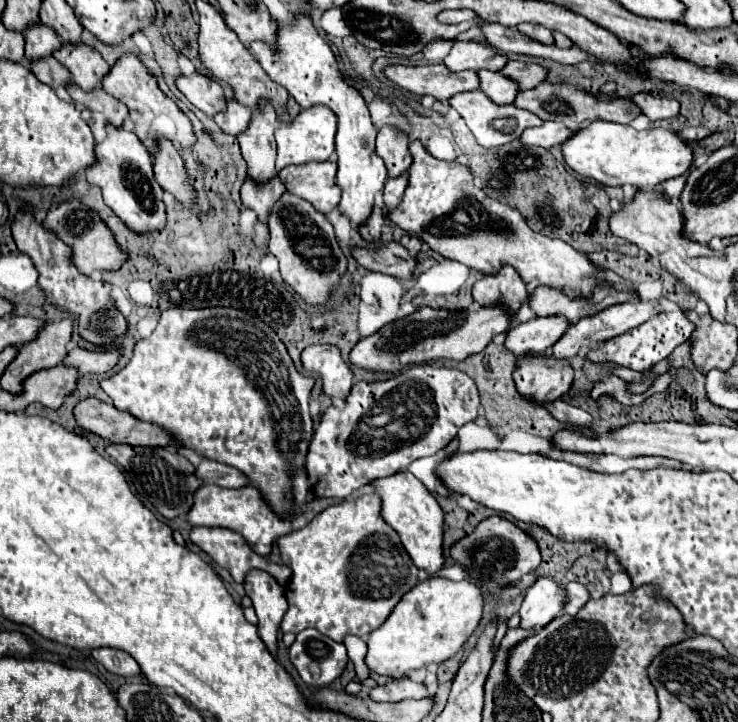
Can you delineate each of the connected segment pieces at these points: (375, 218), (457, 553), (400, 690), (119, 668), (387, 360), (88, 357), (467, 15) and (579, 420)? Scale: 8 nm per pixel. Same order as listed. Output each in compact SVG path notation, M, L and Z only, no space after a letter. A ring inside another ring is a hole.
M376 207L374 211L372 211L372 217L364 223L364 227L360 227L360 235L362 235L362 239L366 241L366 243L380 243L380 239L382 239L382 225L384 225L384 215L382 215L382 211Z
M496 515L480 521L472 533L458 539L450 547L450 557L478 585L486 585L494 581L498 587L516 585L524 575L536 571L538 565L542 563L536 541L530 535L526 535L522 529L518 529L512 521Z
M410 677L398 679L398 681L388 681L386 685L378 685L370 689L370 699L372 701L386 701L386 703L398 703L406 699L424 699L428 697L428 691L422 683L412 681Z
M96 649L96 651L92 651L92 657L114 675L120 675L120 677L142 675L140 665L128 653L124 653L120 649Z
M424 305L412 315L396 319L374 335L360 339L350 351L350 363L372 373L400 373L408 365L416 363L420 365L438 359L464 361L466 357L480 353L494 335L506 331L510 321L510 315L500 305L478 307L476 311L446 311Z
M80 347L70 349L64 365L76 369L80 375L88 375L88 373L106 373L110 371L114 365L118 363L118 353L116 351L108 351L108 353L92 353L92 351L84 351Z
M442 11L438 15L438 21L448 23L448 25L458 25L462 21L474 21L474 19L476 19L476 13L472 11Z
M562 399L554 401L548 405L548 409L552 411L552 415L556 415L560 421L570 423L570 425L578 425L578 427L592 427L592 415L586 413L580 407L574 407Z

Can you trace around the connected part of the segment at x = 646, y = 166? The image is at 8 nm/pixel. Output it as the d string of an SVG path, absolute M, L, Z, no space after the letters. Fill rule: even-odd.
M592 121L590 127L574 133L562 143L562 155L566 165L582 177L590 177L600 185L630 185L642 191L652 191L658 183L686 173L692 163L692 149L672 129L636 131L630 125L610 121Z

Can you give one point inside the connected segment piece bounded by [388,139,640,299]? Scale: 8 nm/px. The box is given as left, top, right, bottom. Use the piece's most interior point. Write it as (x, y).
(442, 205)

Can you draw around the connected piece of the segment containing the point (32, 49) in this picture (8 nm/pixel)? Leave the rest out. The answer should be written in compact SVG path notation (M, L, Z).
M32 25L32 29L24 33L24 39L26 39L26 55L24 55L26 65L50 57L54 51L62 47L60 37L56 37L56 33L52 33L52 29L48 29L46 25Z

